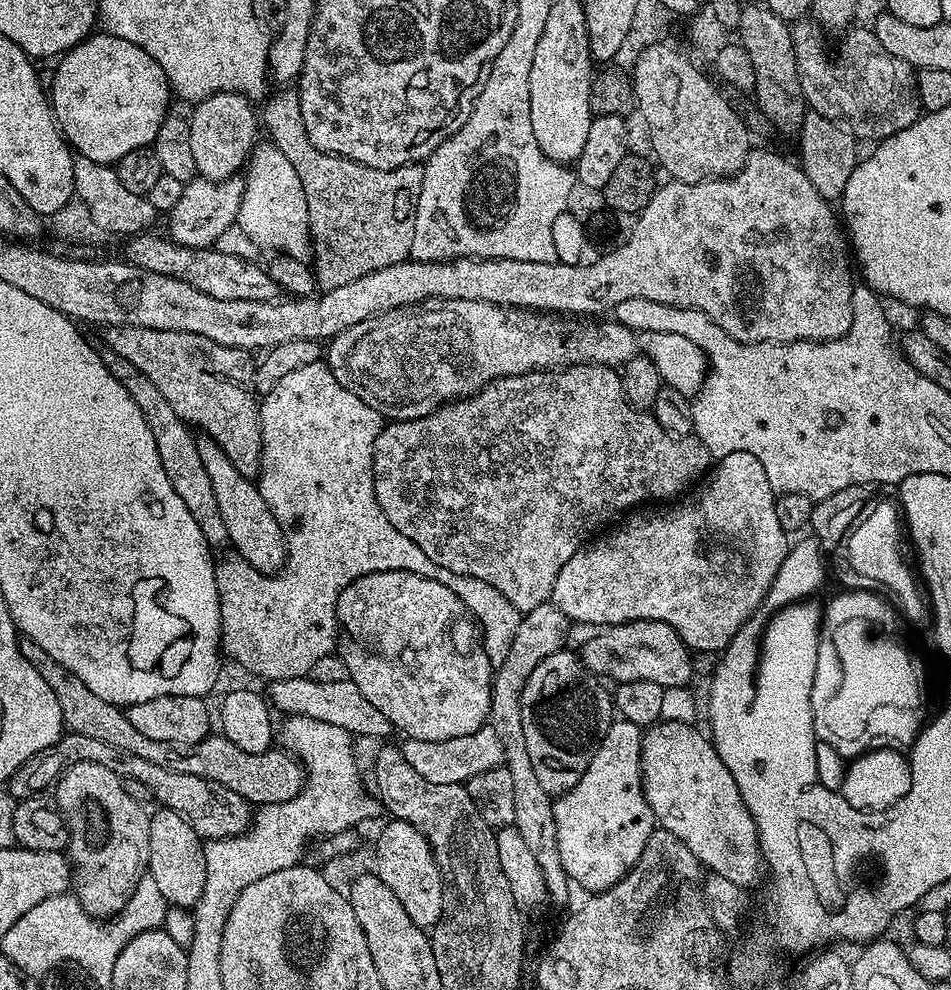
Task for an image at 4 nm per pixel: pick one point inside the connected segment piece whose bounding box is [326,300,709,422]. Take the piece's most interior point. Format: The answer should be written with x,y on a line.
405,363

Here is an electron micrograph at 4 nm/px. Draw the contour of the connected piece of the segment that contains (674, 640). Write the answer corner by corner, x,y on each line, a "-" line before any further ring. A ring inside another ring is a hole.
631,620
625,624
609,624
597,636
592,636
584,644
584,649
579,649
578,655
584,662
584,667
597,678
609,676
616,684
626,682
658,682
663,688
682,687
691,685
693,653
682,642
682,638
666,622
653,620

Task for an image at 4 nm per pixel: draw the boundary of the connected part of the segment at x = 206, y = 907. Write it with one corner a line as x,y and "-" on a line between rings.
288,716
284,729
279,729
278,736
284,739
283,747
291,752
304,766
306,779
304,788
290,802
265,804
255,809
248,831
237,836
227,836
221,840
210,840
205,843
206,854
206,886
202,890
202,898
198,898
192,916
192,941
187,941
186,951
188,965
186,970
204,970
204,954
214,954
214,960
220,960
222,954
222,930
238,894
250,886
250,882
258,882
258,878
266,878
266,874
274,874
278,870
297,867
308,848
308,840
316,840
319,836
332,836
320,844
320,852
324,856
344,856
356,844
356,836
352,832
342,832
352,828
363,820
372,820
381,815
382,805
379,799
364,793
360,785
360,768
356,765
356,752
352,749
354,737
352,733
332,726
330,722
318,722
305,716

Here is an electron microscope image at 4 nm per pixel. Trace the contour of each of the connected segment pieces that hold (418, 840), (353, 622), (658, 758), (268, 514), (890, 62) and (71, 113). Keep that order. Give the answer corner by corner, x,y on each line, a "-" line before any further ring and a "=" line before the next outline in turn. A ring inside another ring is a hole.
392,818
380,832
376,840
376,868
374,874
390,890
394,890
394,898
402,902
402,910
410,914
410,922
414,926
431,930
436,927
442,914
442,898
444,897
444,879
436,865
434,854
428,845
428,839
410,822
=
402,570
371,572
358,578
354,584
350,584
342,590
336,603
336,622
339,631
343,633
339,637
338,644
341,649
344,647
344,664
348,667
347,679
353,680
363,696
372,705
378,706
378,710
382,710
382,714
386,714
386,718
397,733
405,732
403,735
413,740
442,742
450,738
462,738
466,734
474,734
474,730
485,727
490,710
494,665
486,654
481,637
478,635
478,625
472,613
458,598
458,594
454,594
454,590
442,586
442,582
419,576
413,572
403,572
=
661,719
641,735
640,773
644,797
656,817
657,825
670,830
670,834
674,834
674,838
678,838
709,873
748,890
751,884
759,882
760,868
762,872
765,867
764,857
760,854
760,835
756,833
756,823
746,802
742,802
734,774
730,774
730,770
726,770
726,762
718,758
718,750
712,745
711,739
696,728
682,721
=
200,438
196,445
198,454
202,454
202,466
206,466
206,474
210,474
214,498
218,498
218,511
226,522
228,544
236,547
235,555
250,562
250,566
259,572
279,572
286,559
286,537
278,518
274,518
270,506
266,506
266,498
262,498
259,487
249,477
234,470
234,462
226,458
224,451
213,440
=
808,18
795,21
791,30
794,58
798,66
798,82
804,95
804,103
811,111
822,114
822,118
830,118
835,124
851,132
857,141
879,142
906,130
906,126
914,126
914,122
920,119
922,109
916,89
917,69
902,62
902,58
894,58
890,50
884,49
871,27
856,27
849,27
843,33
844,41
841,42
836,57
831,60
830,57
824,56
825,33
820,25
=
100,30
89,34
82,43
75,44
59,57
57,64
60,65
54,68
50,85
52,117
60,127
60,135
68,141
77,157
112,166
130,154
130,150
155,145
158,126
162,126
170,114
170,85
162,66
158,66
142,46
134,46
134,42
126,42
126,38

